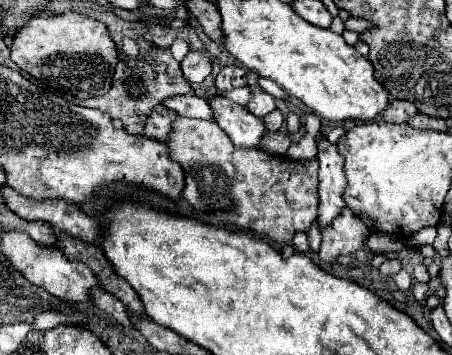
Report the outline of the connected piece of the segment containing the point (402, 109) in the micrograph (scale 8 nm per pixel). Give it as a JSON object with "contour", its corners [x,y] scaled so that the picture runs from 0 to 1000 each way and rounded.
{"contour":[[[865,282],[861,304],[852,304],[847,338],[852,344],[900,344],[905,327],[914,327],[923,304],[905,282]]]}

